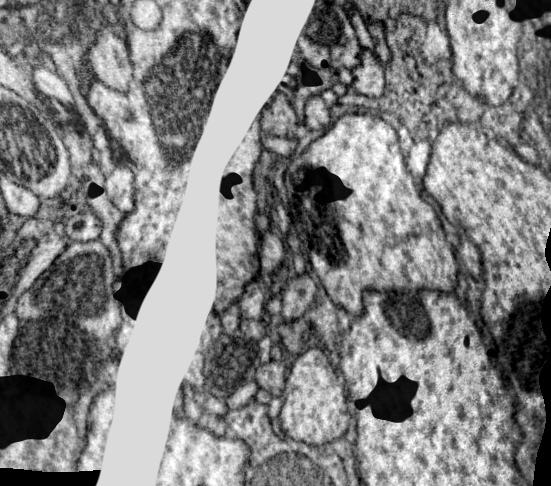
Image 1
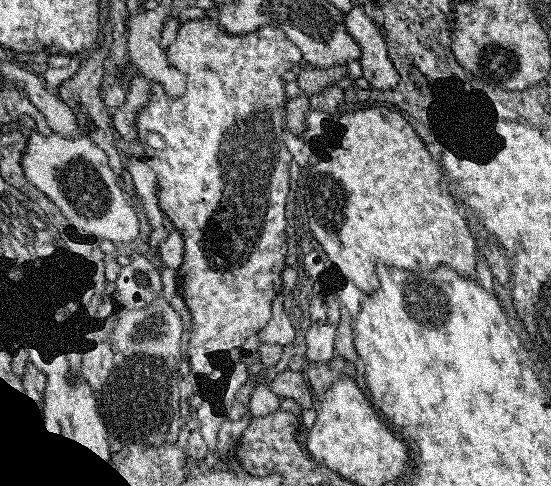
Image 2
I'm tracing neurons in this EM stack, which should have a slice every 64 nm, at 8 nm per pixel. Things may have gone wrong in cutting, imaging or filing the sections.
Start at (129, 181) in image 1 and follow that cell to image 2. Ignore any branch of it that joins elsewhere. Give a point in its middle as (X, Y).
(172, 255)

